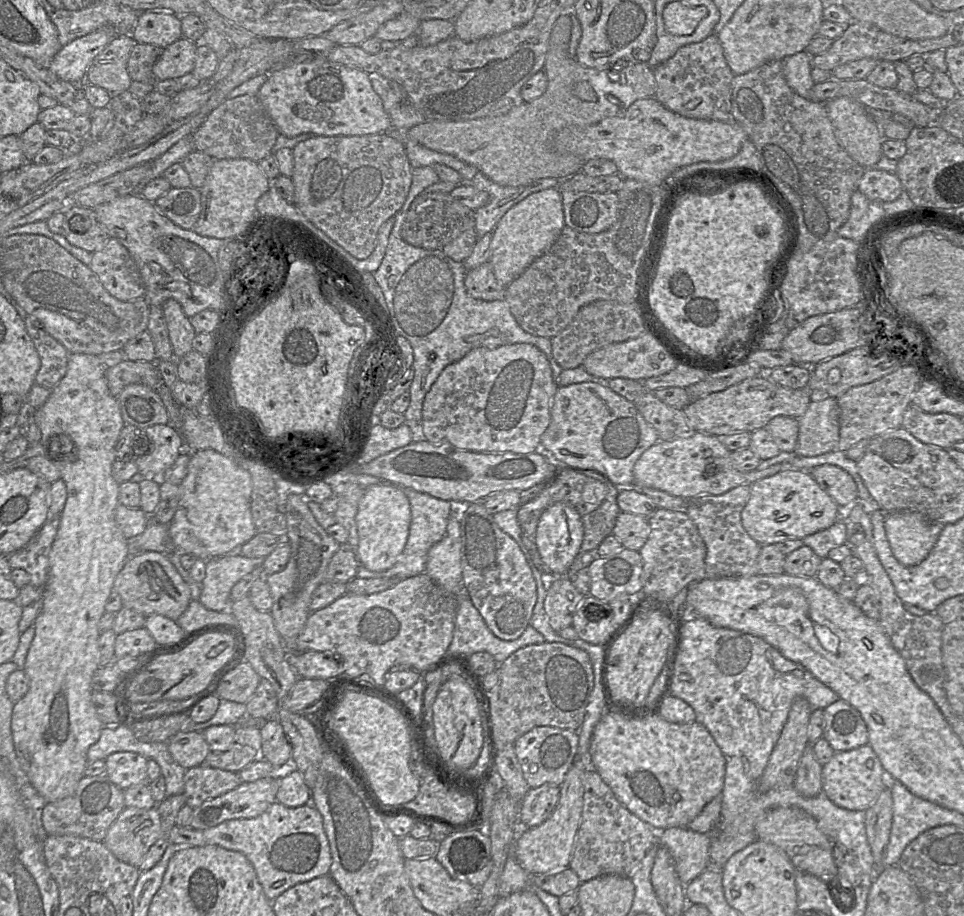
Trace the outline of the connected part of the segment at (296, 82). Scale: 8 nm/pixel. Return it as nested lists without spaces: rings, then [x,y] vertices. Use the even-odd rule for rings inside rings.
[[[315,56],[312,61],[273,69],[260,88],[257,97],[276,125],[279,133],[295,137],[304,133],[319,136],[361,136],[386,133],[392,129],[380,96],[375,92],[370,76],[359,69],[328,61],[325,56]]]

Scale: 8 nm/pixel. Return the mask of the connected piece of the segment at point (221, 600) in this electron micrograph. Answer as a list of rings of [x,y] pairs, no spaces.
[[[239,553],[206,560],[205,578],[199,601],[209,610],[230,611],[230,592],[234,585],[257,567],[262,566],[264,557],[247,558]]]

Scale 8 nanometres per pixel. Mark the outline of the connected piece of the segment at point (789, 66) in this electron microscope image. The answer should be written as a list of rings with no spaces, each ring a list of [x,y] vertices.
[[[802,51],[783,59],[783,72],[788,86],[799,96],[813,99],[812,89],[815,85],[811,78],[812,56]]]

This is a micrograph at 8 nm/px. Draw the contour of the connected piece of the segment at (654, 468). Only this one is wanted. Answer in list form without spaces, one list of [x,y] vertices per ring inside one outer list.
[[[693,431],[670,441],[658,441],[638,458],[633,467],[634,487],[653,488],[689,500],[702,495],[721,495],[740,486],[794,469],[788,463],[778,463],[763,470],[741,472],[734,468],[731,452],[718,437]]]

